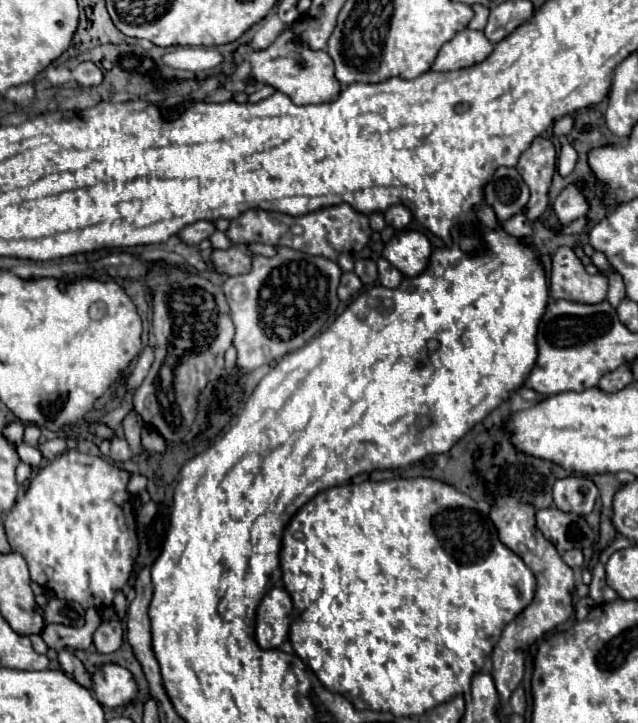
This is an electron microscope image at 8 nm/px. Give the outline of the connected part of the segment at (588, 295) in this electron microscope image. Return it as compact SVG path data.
M559 247L551 259L551 297L575 303L601 303L607 295L607 277L589 275L571 247Z

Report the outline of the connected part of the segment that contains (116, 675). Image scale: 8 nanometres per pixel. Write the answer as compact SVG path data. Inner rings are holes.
M105 665L93 675L95 699L105 707L129 707L137 701L137 681L121 665Z

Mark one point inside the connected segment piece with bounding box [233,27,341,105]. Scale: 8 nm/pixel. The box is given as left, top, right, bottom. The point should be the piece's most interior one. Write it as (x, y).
(289, 65)

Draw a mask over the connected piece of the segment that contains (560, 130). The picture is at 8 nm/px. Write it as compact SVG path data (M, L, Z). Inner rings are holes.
M565 115L563 119L559 119L555 123L553 131L555 131L555 135L569 135L571 129L573 129L573 125L575 125L575 115Z

